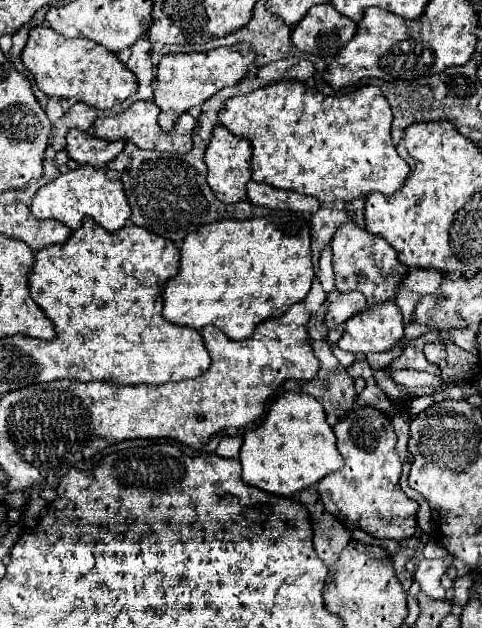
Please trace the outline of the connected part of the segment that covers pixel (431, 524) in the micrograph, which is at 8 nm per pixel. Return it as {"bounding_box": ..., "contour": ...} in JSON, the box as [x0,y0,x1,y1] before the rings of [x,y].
{"bounding_box":[401,462,436,534],"contour":[[[409,462],[403,466],[403,474],[401,474],[401,488],[405,490],[405,494],[418,503],[419,508],[416,514],[418,527],[427,534],[431,534],[436,530],[436,523],[431,516],[431,508],[428,502],[421,494],[417,494],[415,490],[411,490],[407,486],[407,474],[409,474]]]}

